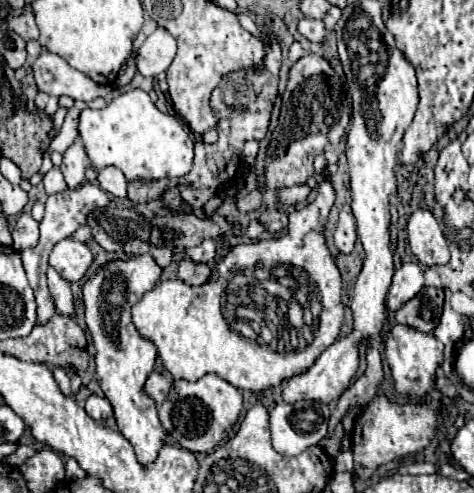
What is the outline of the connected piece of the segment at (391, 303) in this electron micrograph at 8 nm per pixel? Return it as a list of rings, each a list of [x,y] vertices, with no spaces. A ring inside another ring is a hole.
[[[404,263],[392,279],[392,285],[388,289],[386,307],[390,311],[396,311],[406,301],[410,301],[420,289],[424,287],[424,273],[416,263]]]

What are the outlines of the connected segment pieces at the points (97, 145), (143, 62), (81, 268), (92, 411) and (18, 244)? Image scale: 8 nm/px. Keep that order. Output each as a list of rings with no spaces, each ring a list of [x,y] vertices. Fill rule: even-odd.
[[[130,89],[114,97],[104,109],[84,109],[80,113],[78,133],[94,167],[114,165],[128,181],[184,177],[192,169],[194,141],[186,125],[178,117],[162,113],[142,89]]]
[[[158,27],[138,49],[136,55],[138,73],[142,73],[144,77],[158,77],[170,67],[174,55],[176,55],[174,37],[166,29]]]
[[[72,237],[56,243],[52,253],[50,253],[50,265],[68,283],[80,281],[86,275],[86,271],[90,269],[92,263],[94,263],[92,251],[84,243],[74,241]]]
[[[90,395],[86,399],[86,413],[96,421],[104,421],[114,415],[110,401],[106,397],[98,397],[98,395]]]
[[[22,213],[14,225],[12,231],[12,239],[14,239],[14,249],[22,251],[28,247],[34,247],[38,243],[38,223],[32,219],[30,213]]]

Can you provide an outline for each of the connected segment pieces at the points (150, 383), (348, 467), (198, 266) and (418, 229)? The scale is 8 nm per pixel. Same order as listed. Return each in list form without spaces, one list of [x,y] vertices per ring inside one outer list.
[[[154,371],[146,381],[146,393],[156,401],[156,405],[164,403],[170,389],[172,389],[172,377],[166,371]]]
[[[346,451],[346,453],[340,453],[334,461],[334,471],[338,473],[344,473],[344,471],[354,471],[354,461],[352,461],[352,453]]]
[[[184,259],[180,261],[180,269],[178,269],[178,279],[188,283],[188,285],[204,285],[208,283],[208,279],[212,277],[212,269],[204,263],[194,263],[190,259]]]
[[[416,209],[408,219],[408,243],[418,261],[426,267],[444,265],[450,259],[448,241],[428,209]]]

